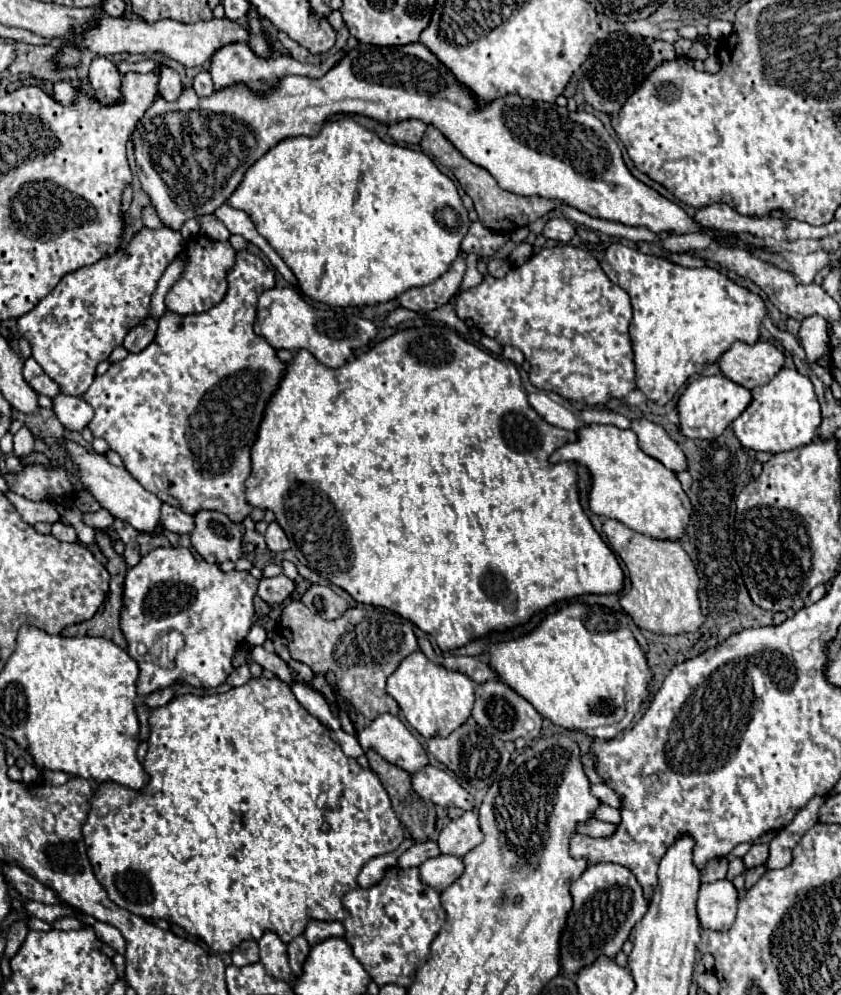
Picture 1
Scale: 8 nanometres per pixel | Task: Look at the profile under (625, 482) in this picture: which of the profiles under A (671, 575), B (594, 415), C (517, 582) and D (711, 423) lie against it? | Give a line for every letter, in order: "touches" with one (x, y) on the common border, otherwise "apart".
A: touches (638, 532)
B: touches (610, 424)
C: touches (562, 446)
D: apart

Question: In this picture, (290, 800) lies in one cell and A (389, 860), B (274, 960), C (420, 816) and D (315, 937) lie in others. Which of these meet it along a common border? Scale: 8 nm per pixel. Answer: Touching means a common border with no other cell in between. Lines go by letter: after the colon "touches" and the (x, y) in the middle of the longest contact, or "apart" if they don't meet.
A: touches (377, 856)
B: touches (276, 934)
C: touches (388, 798)
D: touches (320, 920)

